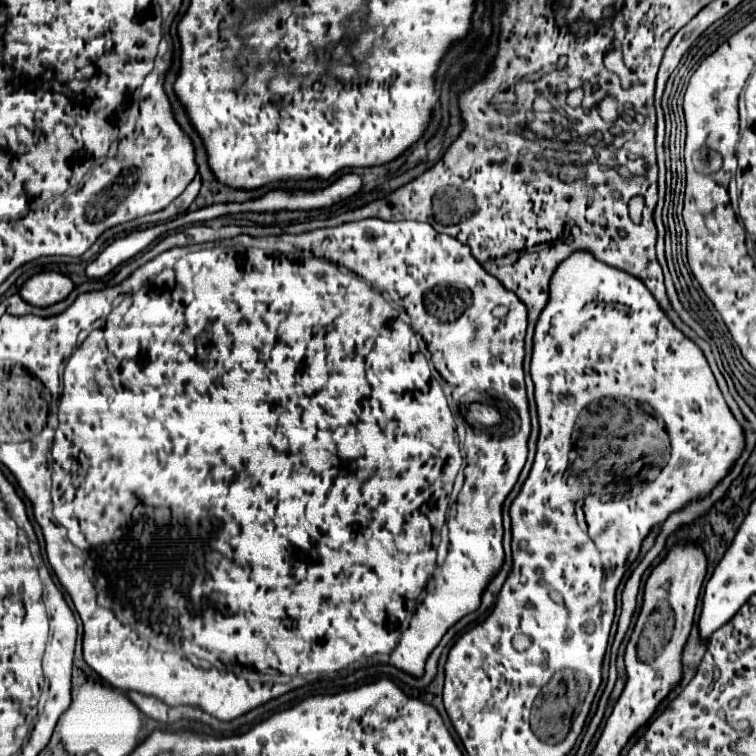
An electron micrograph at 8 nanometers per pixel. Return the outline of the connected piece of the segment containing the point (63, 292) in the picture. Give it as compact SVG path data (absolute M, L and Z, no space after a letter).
M39 272L31 276L19 290L21 298L33 306L51 306L69 296L75 288L69 276L59 272Z

